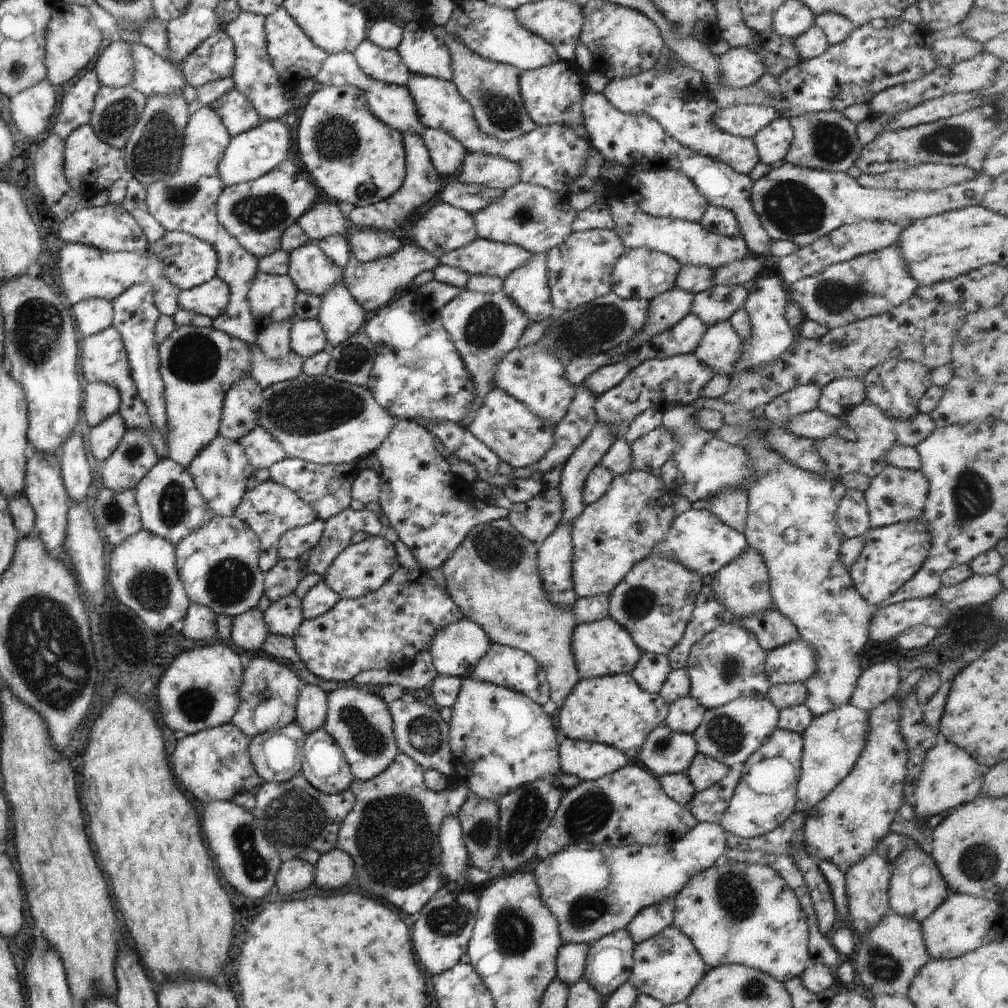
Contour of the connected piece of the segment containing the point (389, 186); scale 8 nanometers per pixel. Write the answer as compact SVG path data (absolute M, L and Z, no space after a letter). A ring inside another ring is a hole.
M350 84L316 86L297 126L297 154L307 177L325 196L354 207L388 199L405 176L402 134L369 112L364 92Z

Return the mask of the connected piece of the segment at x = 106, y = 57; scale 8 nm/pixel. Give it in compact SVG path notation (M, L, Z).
M114 38L113 42L104 48L93 66L101 85L119 88L134 82L133 59L129 50L130 46L119 38Z

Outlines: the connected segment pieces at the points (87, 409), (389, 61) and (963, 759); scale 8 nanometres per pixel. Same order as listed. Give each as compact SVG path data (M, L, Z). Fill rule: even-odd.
M87 383L83 390L83 418L90 427L118 412L118 392L105 383Z
M363 39L351 53L361 72L370 79L405 87L412 75L395 49L382 49Z
M940 738L924 754L922 769L916 780L913 810L921 826L925 828L925 822L931 815L945 814L979 796L984 770L964 750Z

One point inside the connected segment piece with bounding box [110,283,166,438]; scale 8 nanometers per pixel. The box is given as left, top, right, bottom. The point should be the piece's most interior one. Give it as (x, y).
(133, 313)

